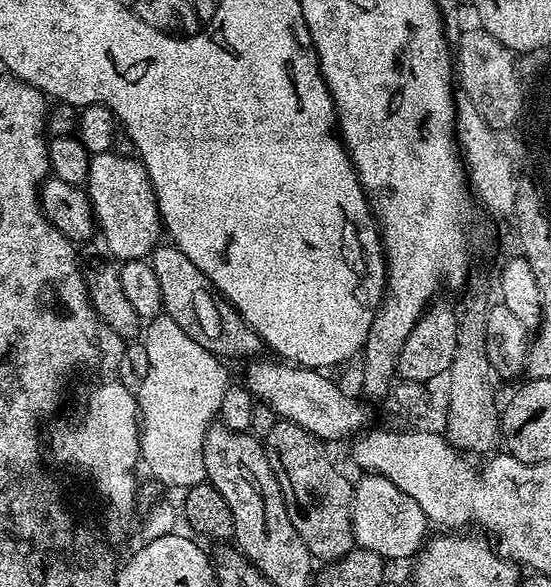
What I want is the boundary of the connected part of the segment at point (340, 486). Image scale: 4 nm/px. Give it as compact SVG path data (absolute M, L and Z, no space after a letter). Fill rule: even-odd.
M279 420L268 430L265 435L265 447L269 466L273 466L273 474L283 491L283 499L287 501L287 513L297 530L301 534L301 542L311 551L316 561L334 562L342 560L345 554L349 554L356 547L354 532L351 529L352 506L352 481L347 481L341 473L335 469L333 461L327 457L324 441L318 440L309 430L297 426L288 420Z

